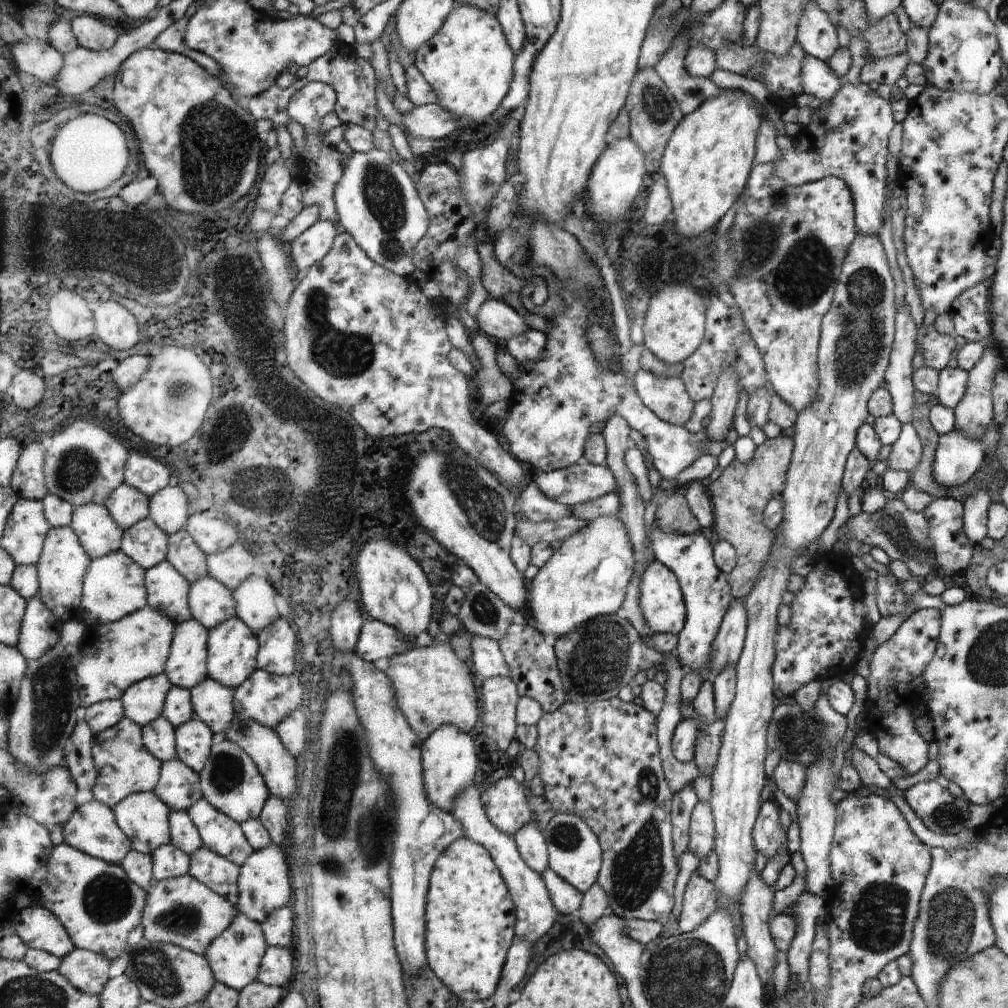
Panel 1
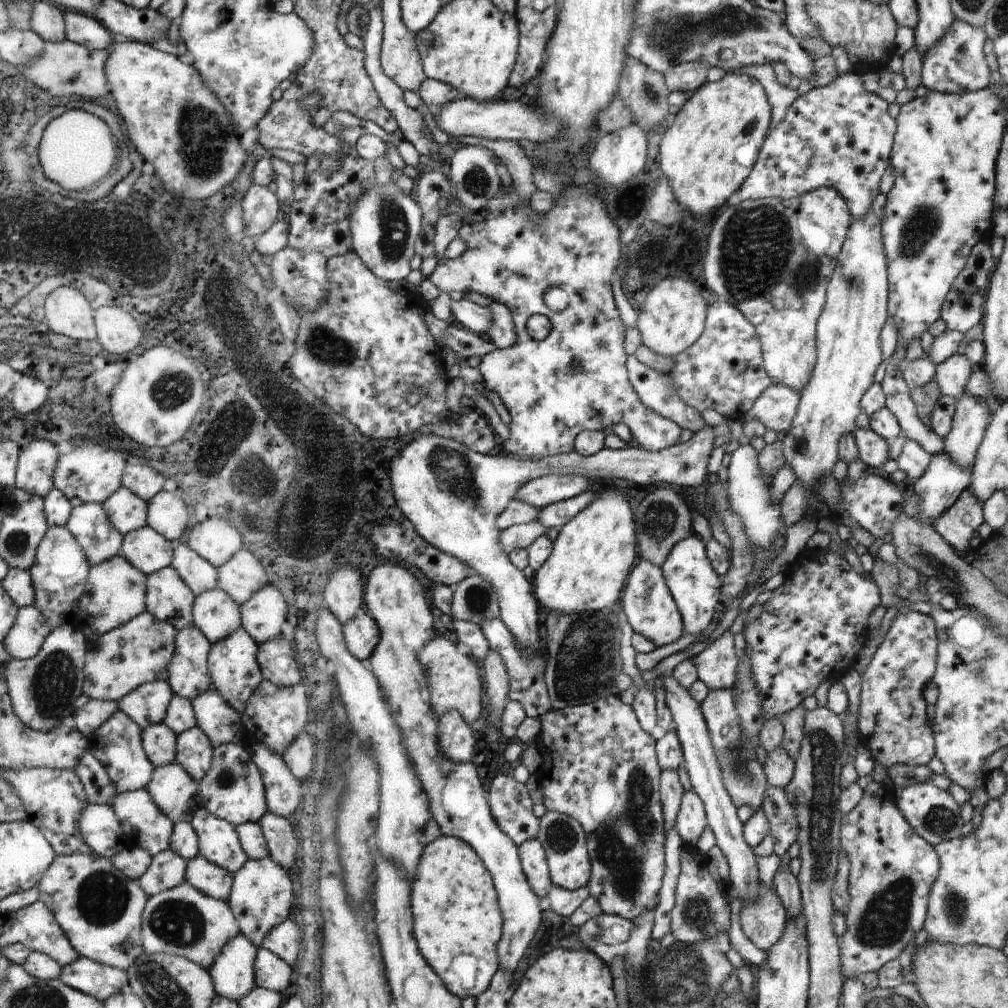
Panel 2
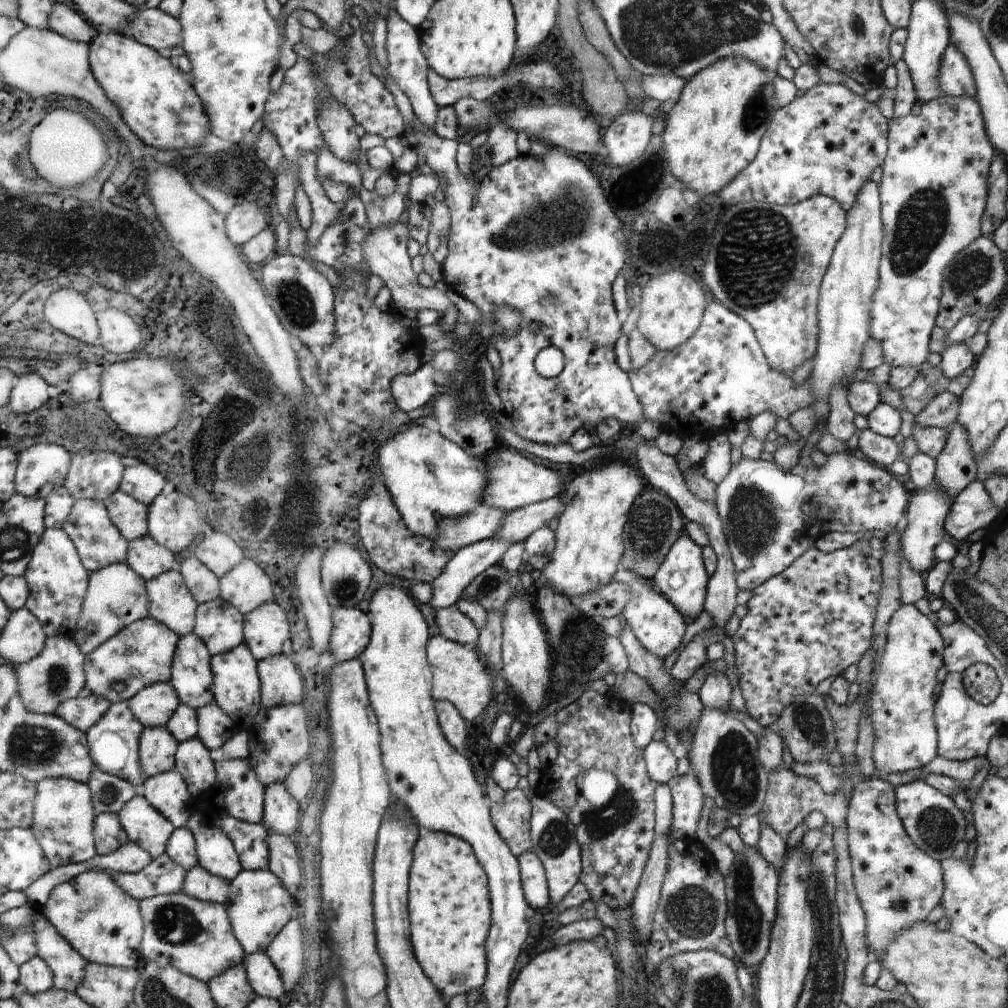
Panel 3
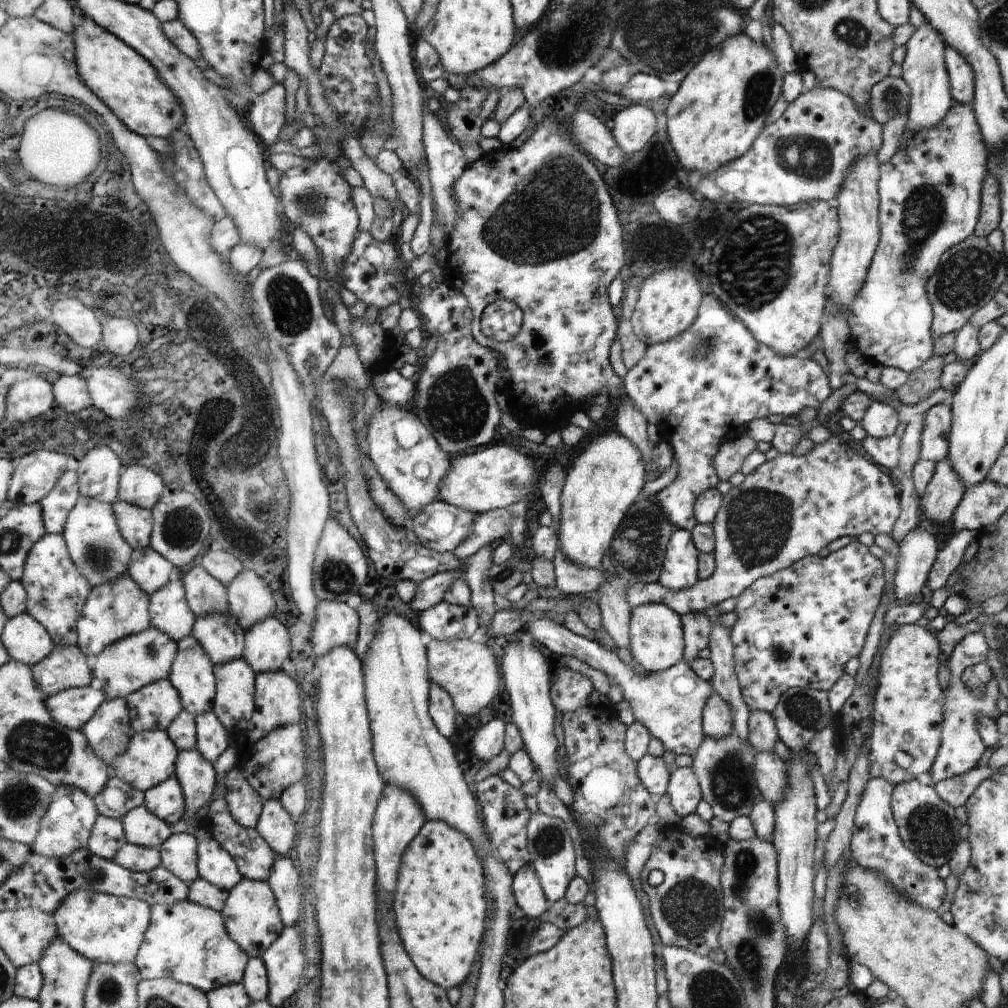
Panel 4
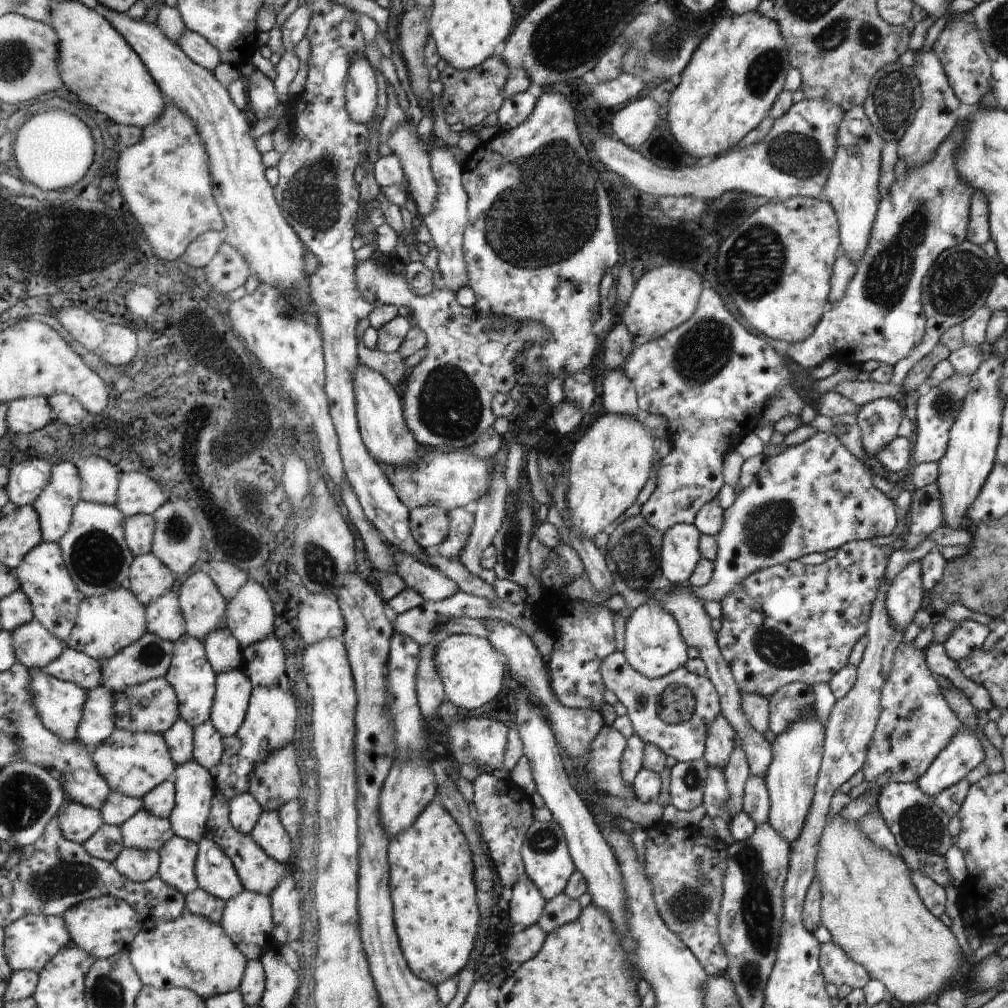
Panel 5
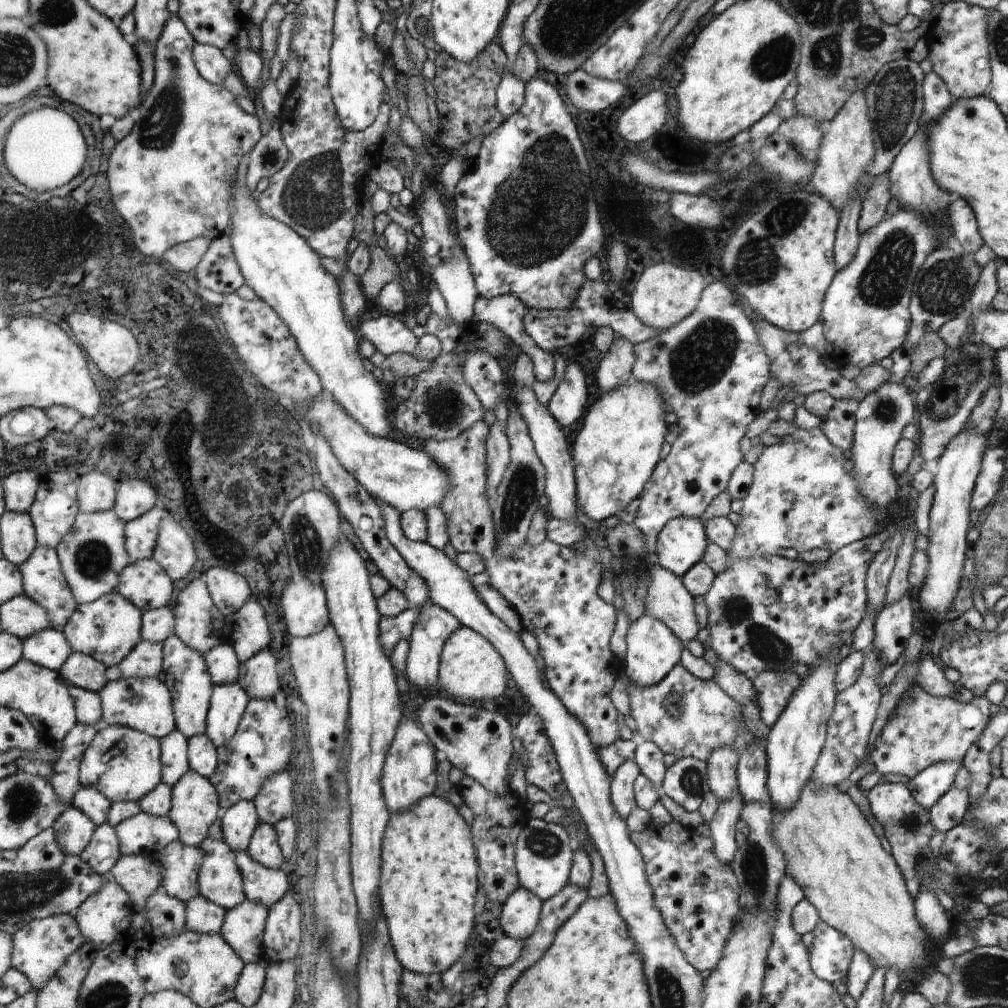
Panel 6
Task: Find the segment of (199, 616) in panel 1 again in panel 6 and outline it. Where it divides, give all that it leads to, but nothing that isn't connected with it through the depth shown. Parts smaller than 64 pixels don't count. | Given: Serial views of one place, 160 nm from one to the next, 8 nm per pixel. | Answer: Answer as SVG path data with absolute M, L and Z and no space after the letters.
M223 641L222 644L215 646L205 658L214 684L223 685L238 682L242 664L234 648L228 642Z

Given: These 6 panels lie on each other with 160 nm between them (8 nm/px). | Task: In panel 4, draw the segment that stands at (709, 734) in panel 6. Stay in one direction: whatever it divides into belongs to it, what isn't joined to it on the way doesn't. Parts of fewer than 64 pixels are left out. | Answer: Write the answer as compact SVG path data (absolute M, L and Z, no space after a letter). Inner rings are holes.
M444 600L418 613L417 621L430 638L439 641L470 639L480 626L479 611L476 607L451 605ZM532 615L519 635L524 633L533 638L534 644L546 646L556 654L574 656L586 662L588 666L604 672L609 682L615 685L623 698L630 703L634 720L642 723L652 737L661 740L665 750L674 752L676 756L688 754L691 757L698 752L706 737L703 731L703 710L714 694L714 687L711 681L700 678L686 661L682 660L665 671L642 674L634 669L633 663L623 662L615 651L606 650L586 636L574 634L548 617Z

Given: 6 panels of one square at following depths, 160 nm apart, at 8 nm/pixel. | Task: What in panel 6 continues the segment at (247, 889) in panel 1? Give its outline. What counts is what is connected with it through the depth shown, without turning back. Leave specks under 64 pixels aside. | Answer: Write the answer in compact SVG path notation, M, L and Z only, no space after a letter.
M251 900L227 910L220 933L244 962L260 963L268 957L263 938L269 912L262 903Z

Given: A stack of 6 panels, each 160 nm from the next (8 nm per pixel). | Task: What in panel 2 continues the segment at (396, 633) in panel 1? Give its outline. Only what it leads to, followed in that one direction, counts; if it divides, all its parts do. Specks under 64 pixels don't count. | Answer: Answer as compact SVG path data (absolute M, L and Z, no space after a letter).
M361 611L343 624L343 637L350 654L367 662L380 641L379 623Z

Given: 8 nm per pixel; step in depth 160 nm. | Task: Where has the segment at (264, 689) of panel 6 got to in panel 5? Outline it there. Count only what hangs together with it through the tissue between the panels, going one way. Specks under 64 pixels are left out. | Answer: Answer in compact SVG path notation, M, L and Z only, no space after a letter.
M265 638L260 642L255 642L254 645L247 646L243 653L243 662L242 665L238 668L240 671L243 671L244 674L247 675L249 679L256 686L279 686L284 687L284 690L293 690L294 688L290 688L290 684L288 684L288 678L286 678L286 668L284 668L284 664L286 664L286 656L284 656L284 652L282 652L282 646L280 646L280 642L276 640L276 638Z

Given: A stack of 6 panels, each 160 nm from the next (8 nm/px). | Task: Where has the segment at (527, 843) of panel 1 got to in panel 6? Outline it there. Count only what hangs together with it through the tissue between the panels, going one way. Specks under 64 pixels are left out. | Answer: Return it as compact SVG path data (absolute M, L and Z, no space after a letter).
M520 886L502 903L499 921L504 934L523 941L532 936L539 926L543 900Z

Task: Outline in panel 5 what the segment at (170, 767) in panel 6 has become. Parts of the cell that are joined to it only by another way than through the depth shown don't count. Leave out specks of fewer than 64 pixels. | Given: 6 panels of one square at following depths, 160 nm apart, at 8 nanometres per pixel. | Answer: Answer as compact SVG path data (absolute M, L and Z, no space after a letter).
M179 719L162 734L170 748L171 758L177 765L186 765L195 756L194 728L184 719Z

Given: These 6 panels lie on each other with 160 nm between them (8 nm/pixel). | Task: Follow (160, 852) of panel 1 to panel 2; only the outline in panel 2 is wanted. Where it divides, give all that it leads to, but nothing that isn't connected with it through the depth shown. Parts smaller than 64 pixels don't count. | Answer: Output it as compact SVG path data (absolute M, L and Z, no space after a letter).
M171 848L155 854L151 866L142 877L137 878L143 890L149 895L174 889L187 878L187 861Z

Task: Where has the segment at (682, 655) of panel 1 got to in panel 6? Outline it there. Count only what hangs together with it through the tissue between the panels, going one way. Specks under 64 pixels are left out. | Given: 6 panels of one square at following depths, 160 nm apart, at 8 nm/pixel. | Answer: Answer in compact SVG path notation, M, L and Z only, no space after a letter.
M676 517L659 534L658 564L680 579L703 560L709 544L702 519Z

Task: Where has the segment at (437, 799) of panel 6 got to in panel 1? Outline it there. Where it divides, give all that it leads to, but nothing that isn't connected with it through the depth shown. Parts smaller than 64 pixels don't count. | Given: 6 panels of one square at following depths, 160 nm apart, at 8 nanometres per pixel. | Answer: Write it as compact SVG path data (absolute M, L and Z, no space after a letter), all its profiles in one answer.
M464 835L453 840L439 855L431 870L429 889L425 904L425 919L426 919L426 932L424 935L424 944L427 956L427 966L432 969L432 972L452 991L455 997L460 1002L471 1003L472 1001L482 1001L488 999L488 994L495 994L495 990L498 988L498 982L502 978L502 970L506 965L507 953L509 952L511 945L515 940L515 924L518 920L518 914L516 914L516 906L514 900L511 898L511 894L507 889L506 882L488 852L485 846L480 843L472 842Z

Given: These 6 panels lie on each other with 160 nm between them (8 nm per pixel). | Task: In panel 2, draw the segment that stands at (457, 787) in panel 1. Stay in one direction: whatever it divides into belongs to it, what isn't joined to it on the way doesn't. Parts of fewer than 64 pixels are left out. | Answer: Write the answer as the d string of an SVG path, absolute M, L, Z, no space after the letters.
M451 710L440 717L439 747L446 758L457 763L468 762L474 756L472 730L458 711Z

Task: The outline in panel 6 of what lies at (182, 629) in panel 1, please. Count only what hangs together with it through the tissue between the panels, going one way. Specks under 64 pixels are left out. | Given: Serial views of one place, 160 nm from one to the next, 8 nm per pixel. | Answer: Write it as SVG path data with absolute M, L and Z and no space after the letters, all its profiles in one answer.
M173 632L162 644L164 657L161 679L172 695L176 729L190 740L205 733L211 686L214 682L206 658L192 650L176 633Z

